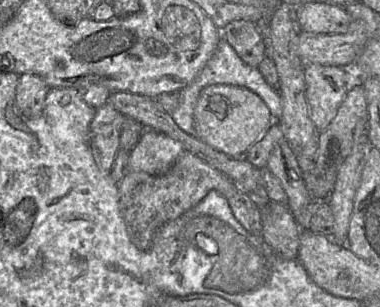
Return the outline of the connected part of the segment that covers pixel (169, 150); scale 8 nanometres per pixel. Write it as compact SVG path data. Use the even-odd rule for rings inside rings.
M151 128L144 129L129 152L128 171L164 174L183 150L183 144L170 136Z

